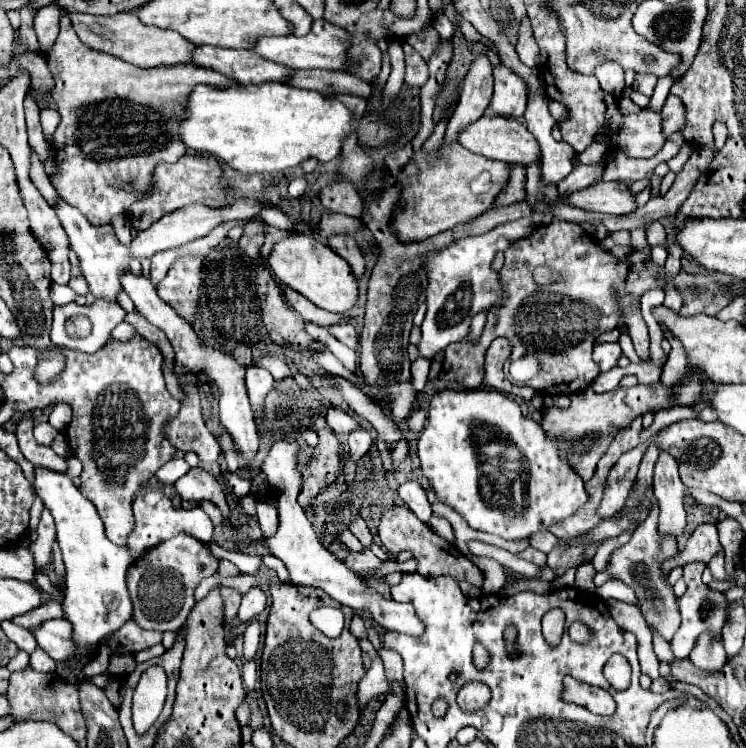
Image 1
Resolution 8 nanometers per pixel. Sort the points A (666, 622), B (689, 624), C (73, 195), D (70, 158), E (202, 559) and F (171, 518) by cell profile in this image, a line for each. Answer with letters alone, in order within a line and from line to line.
A
B
C D
E
F

